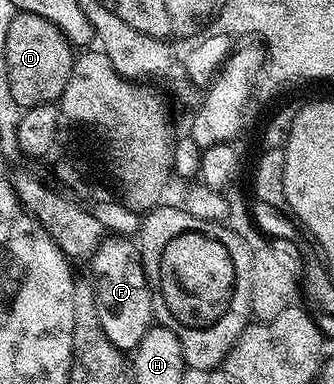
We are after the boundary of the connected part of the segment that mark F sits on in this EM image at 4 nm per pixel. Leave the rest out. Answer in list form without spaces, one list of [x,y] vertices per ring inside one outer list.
[[[106,235],[91,257],[95,281],[95,302],[99,310],[99,322],[107,338],[115,342],[122,352],[132,353],[143,342],[143,334],[154,327],[153,295],[149,292],[149,280],[141,261],[141,249],[125,236]]]

